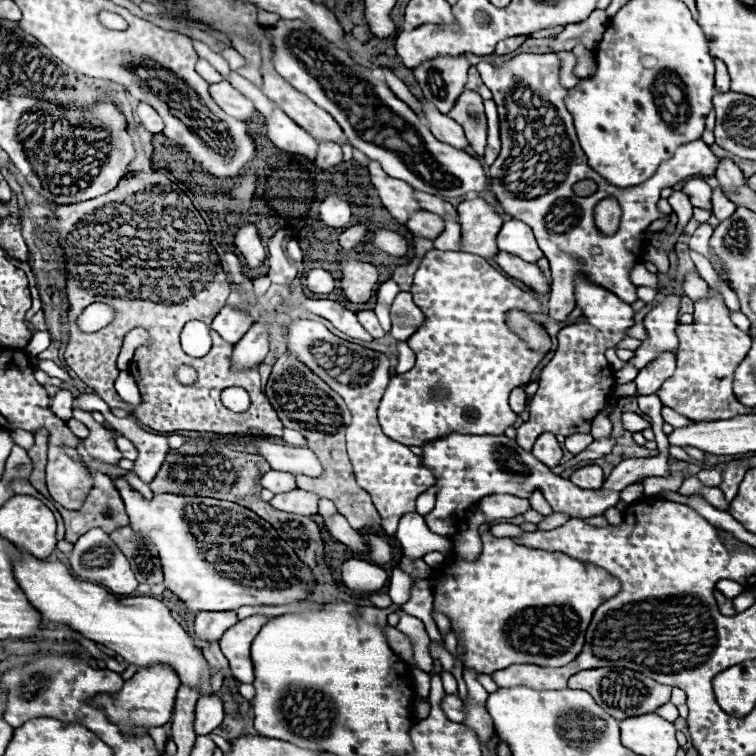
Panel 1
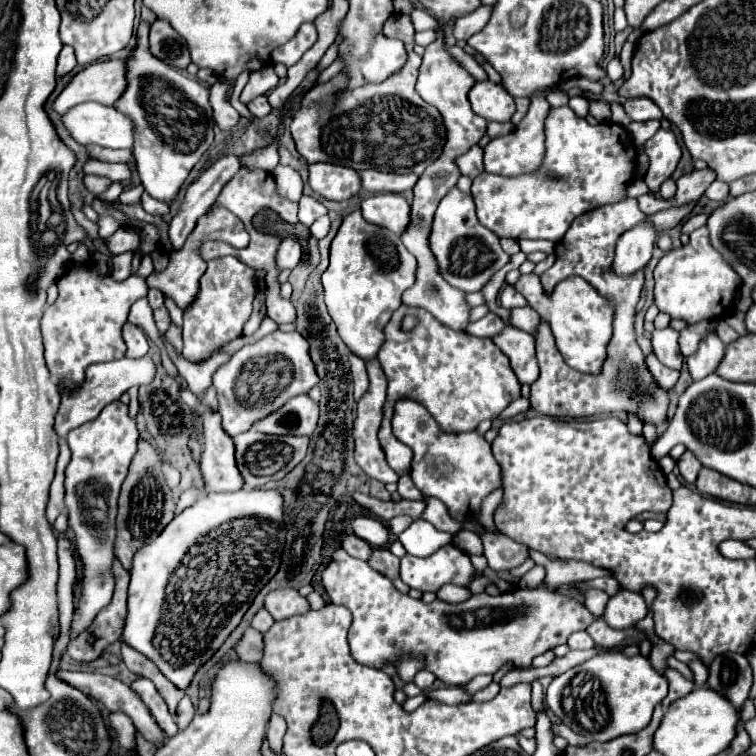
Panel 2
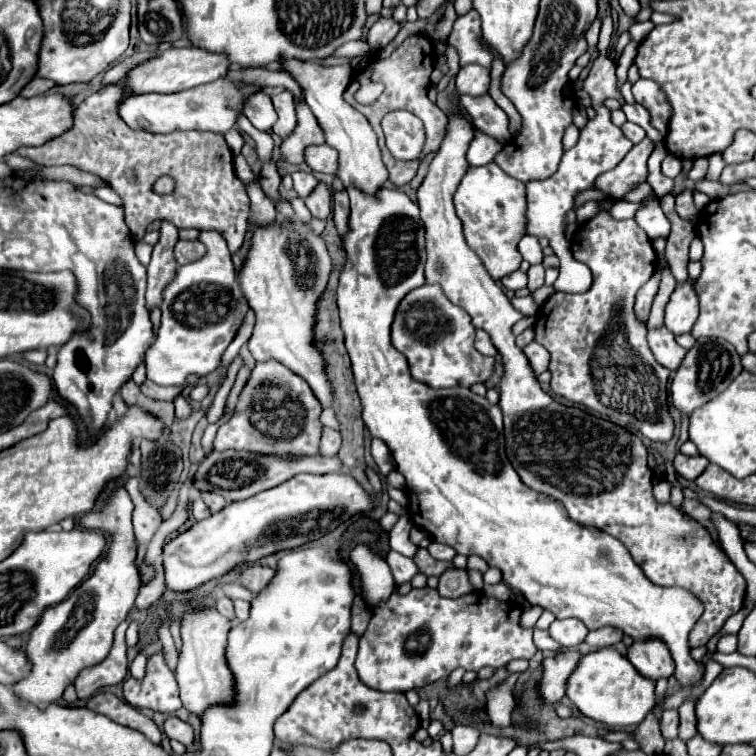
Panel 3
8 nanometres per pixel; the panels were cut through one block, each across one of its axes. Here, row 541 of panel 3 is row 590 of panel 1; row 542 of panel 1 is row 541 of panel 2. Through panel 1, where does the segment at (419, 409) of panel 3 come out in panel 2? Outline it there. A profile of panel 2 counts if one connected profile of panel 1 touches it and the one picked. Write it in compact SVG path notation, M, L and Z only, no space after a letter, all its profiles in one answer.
M482 530L480 532L482 544L484 544L484 556L488 560L488 566L496 572L510 570L520 566L524 560L530 558L530 548L526 544L520 544L512 540L510 536L502 534L500 530Z

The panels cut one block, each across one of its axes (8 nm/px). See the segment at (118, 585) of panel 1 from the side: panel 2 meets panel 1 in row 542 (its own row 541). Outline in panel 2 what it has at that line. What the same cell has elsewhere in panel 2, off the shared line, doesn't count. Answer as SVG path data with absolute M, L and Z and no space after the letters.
M120 400L110 402L98 418L68 432L68 446L72 460L66 466L64 504L68 512L68 526L76 536L76 552L82 564L80 596L74 598L74 618L70 624L70 638L86 632L96 614L106 608L114 594L112 562L116 540L116 514L120 486L128 474L130 460L136 452L138 430L136 422L128 416L128 406Z

